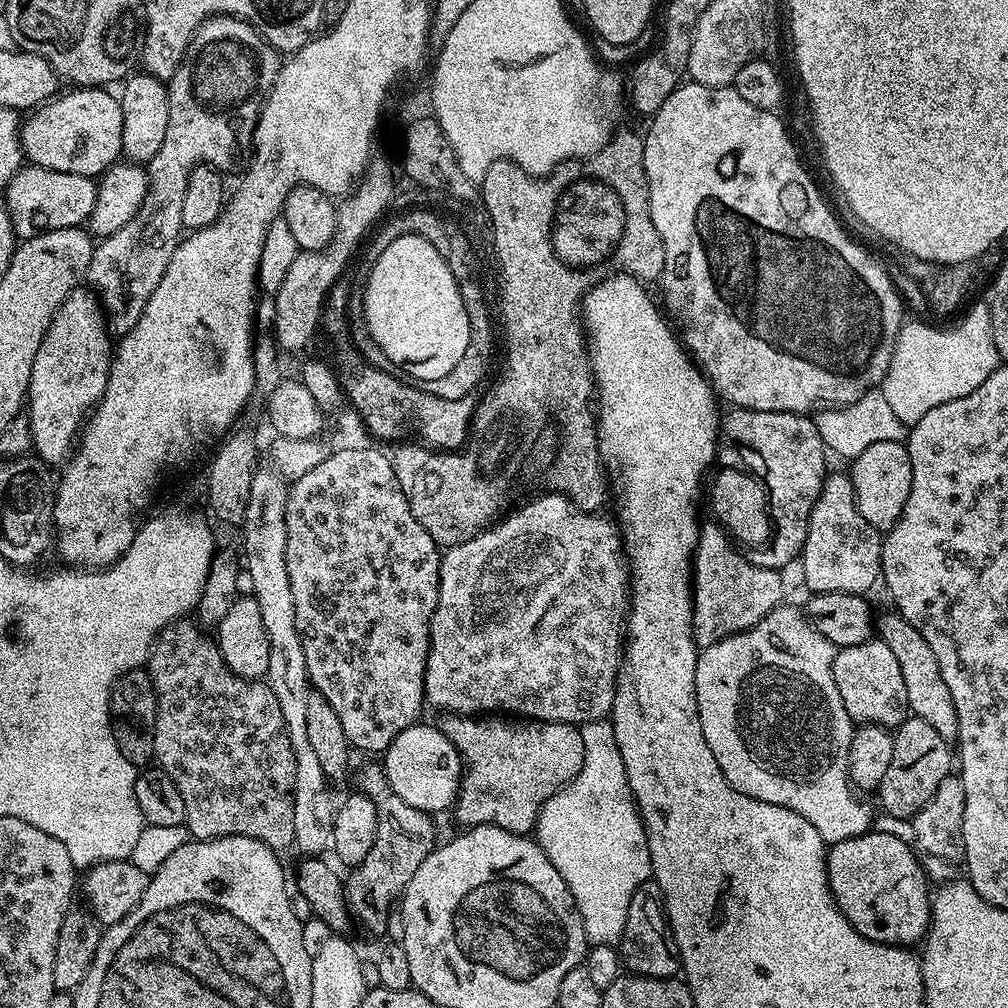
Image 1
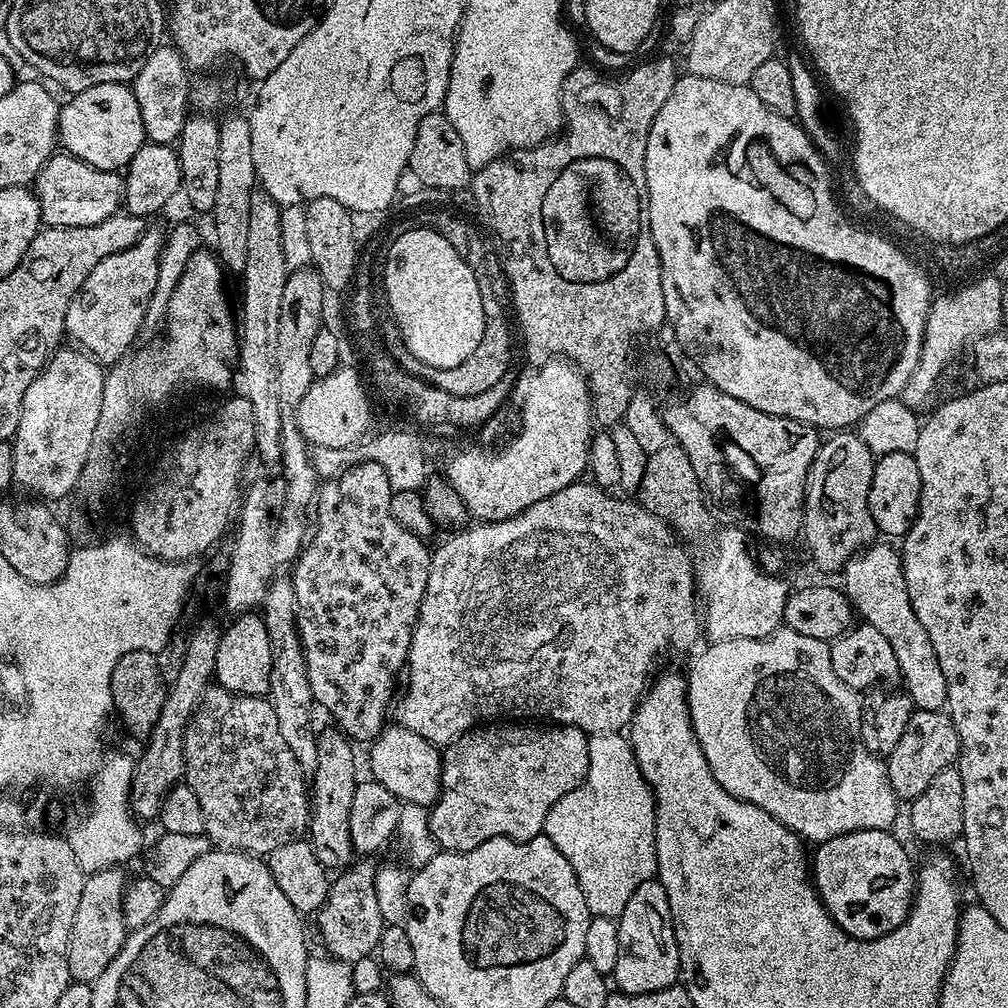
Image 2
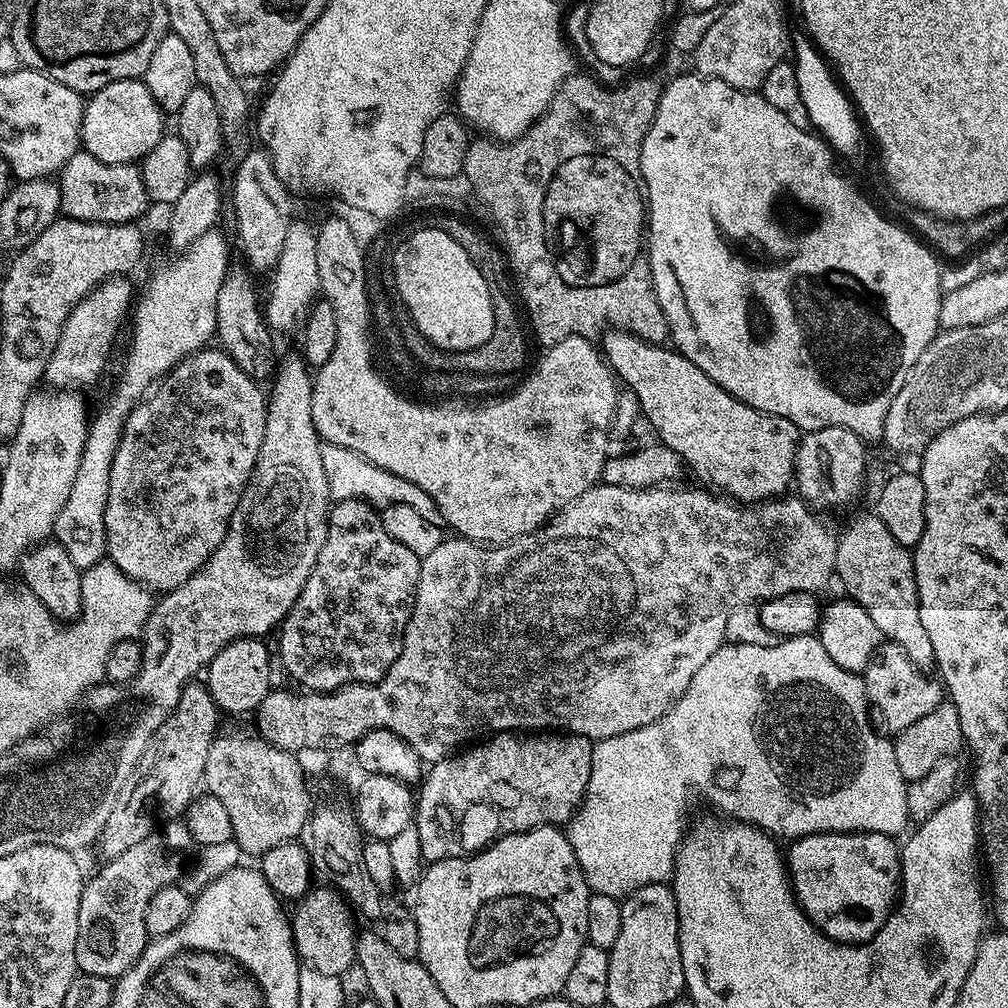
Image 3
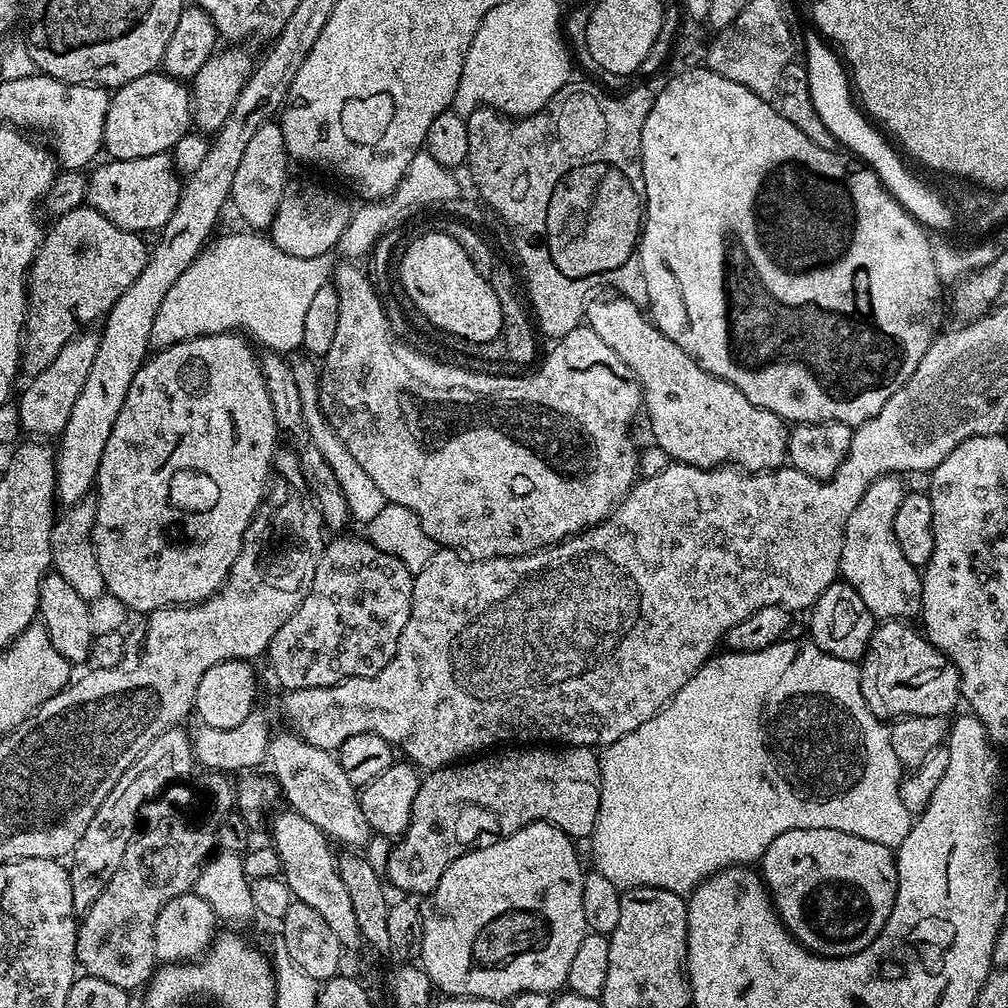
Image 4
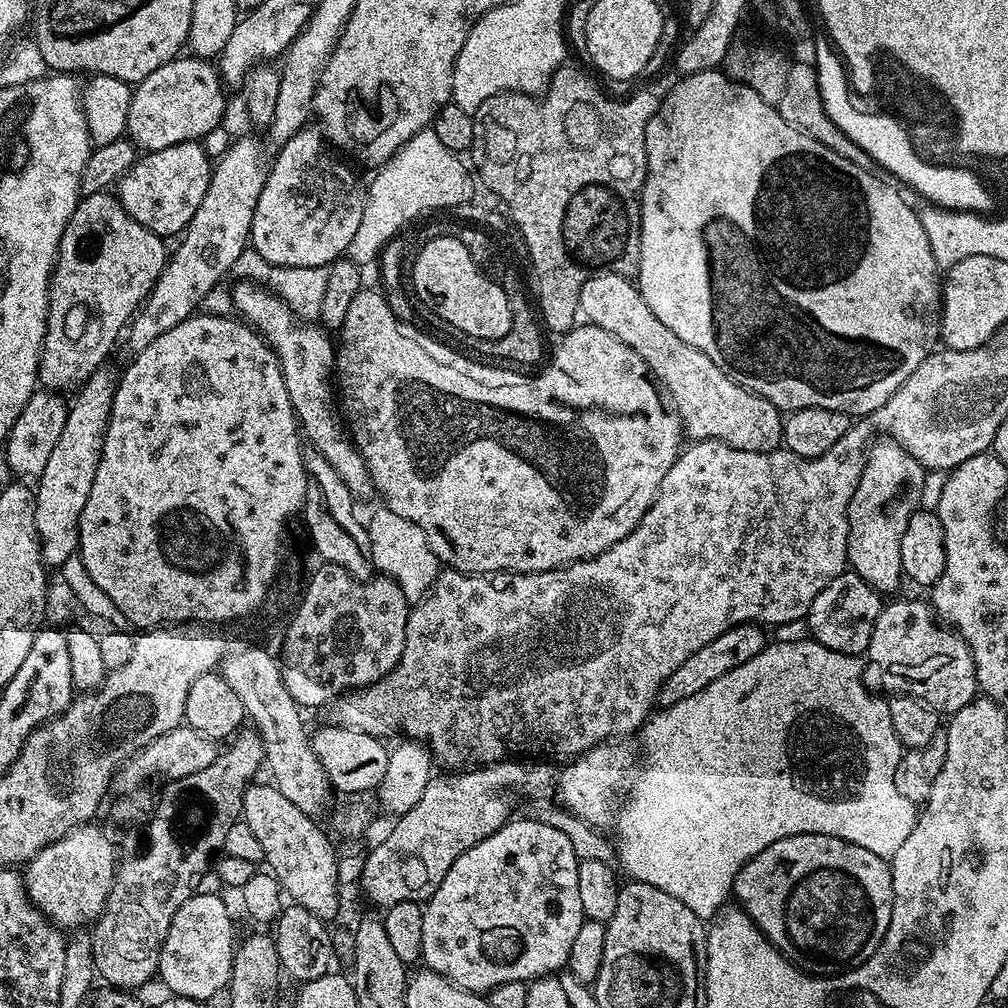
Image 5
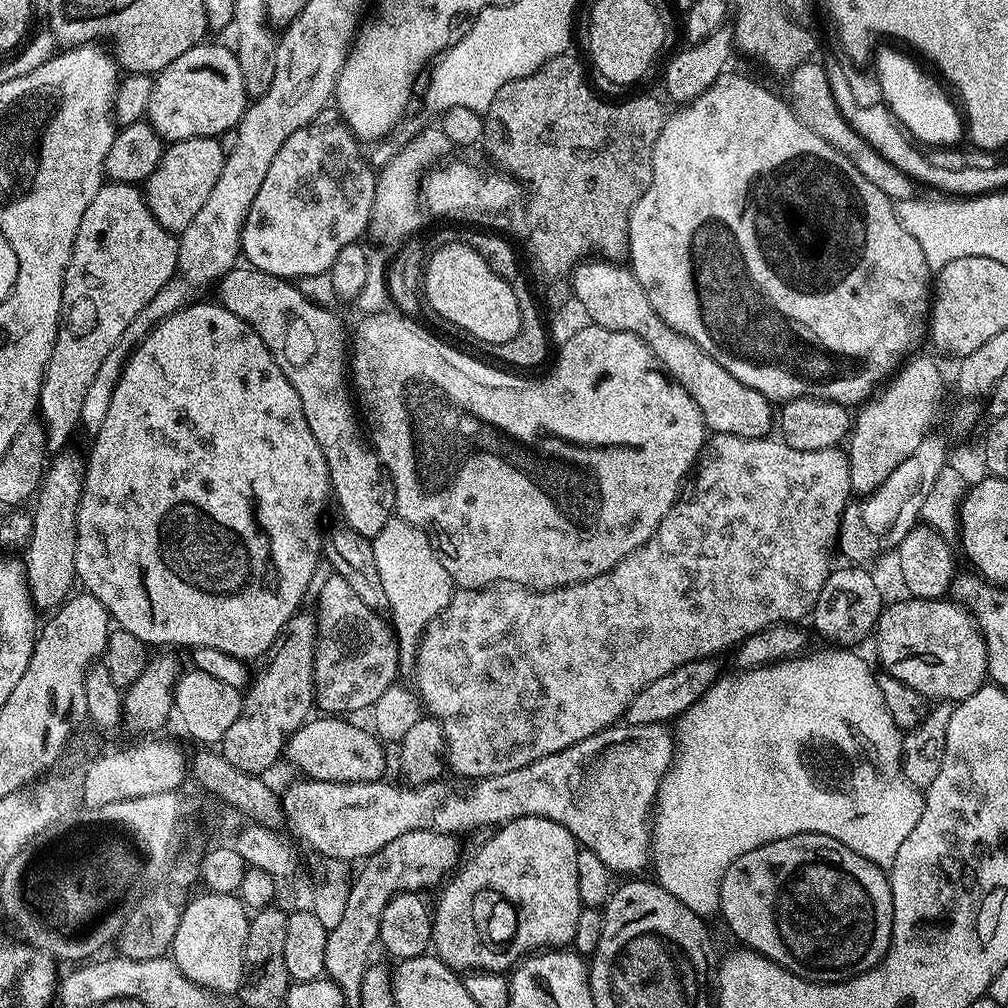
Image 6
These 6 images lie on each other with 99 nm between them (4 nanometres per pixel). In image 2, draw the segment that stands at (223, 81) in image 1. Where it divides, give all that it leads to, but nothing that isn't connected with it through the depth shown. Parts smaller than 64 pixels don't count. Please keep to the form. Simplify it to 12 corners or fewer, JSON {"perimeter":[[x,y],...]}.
{"perimeter":[[165,229],[102,258],[64,311],[67,339],[115,365],[156,290]]}

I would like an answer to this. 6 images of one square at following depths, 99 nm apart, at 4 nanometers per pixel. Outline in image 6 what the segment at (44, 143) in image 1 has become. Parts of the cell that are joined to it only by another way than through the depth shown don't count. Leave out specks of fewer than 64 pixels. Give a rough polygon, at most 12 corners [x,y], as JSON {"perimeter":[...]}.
{"perimeter":[[195,44],[155,73],[165,142],[223,137],[249,106],[235,51]]}

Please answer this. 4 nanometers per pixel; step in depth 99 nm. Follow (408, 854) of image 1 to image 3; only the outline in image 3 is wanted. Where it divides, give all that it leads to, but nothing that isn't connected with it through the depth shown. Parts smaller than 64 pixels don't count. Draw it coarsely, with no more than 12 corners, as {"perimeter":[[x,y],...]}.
{"perimeter":[[313,887],[291,913],[296,954],[343,977],[356,963],[353,909]]}

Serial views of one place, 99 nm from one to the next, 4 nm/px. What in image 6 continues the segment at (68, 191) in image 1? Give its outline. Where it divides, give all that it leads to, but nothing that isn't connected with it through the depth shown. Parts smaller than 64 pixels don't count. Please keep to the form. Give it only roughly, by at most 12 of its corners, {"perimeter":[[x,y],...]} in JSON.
{"perimeter":[[210,136],[169,143],[142,188],[153,218],[183,232],[226,155]]}

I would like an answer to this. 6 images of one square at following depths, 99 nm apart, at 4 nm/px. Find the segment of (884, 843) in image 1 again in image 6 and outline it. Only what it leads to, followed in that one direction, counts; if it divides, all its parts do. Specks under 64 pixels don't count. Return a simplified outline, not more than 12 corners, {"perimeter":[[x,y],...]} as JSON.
{"perimeter":[[803,832],[739,856],[720,907],[751,951],[838,984],[892,944],[886,880]]}

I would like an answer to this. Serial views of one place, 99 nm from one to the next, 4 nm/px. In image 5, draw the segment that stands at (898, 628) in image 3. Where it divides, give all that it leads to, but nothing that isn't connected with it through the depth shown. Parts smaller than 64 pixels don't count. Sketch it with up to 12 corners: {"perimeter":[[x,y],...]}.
{"perimeter":[[887,438],[848,507],[848,568],[887,594],[926,469]]}

